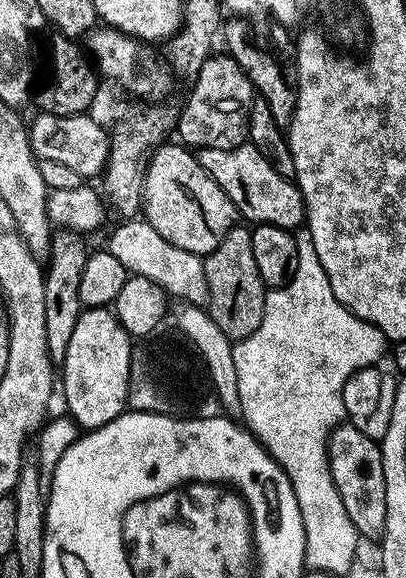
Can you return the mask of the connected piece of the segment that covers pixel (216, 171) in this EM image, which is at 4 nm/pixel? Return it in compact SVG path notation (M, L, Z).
M243 144L234 150L199 149L196 157L204 172L208 172L208 176L212 176L212 180L216 180L220 188L224 188L228 200L232 200L243 219L247 218L247 223L271 222L273 226L288 231L303 225L306 205L298 190L297 181L280 176L269 158L264 157L253 144Z

